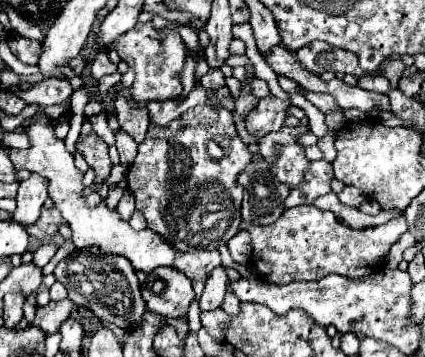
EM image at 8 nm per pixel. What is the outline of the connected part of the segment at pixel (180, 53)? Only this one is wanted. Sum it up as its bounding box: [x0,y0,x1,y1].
[101,22,187,105]

